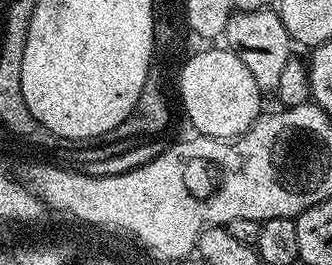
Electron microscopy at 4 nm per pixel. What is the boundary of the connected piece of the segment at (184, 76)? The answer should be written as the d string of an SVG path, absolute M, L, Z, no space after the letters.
M227 48L200 50L185 60L184 67L180 70L180 98L184 101L184 110L188 113L193 128L196 129L193 131L206 138L235 140L247 132L262 113L260 107L262 91L258 88L258 84L254 84L254 76L250 76L246 64L238 60L234 51Z

